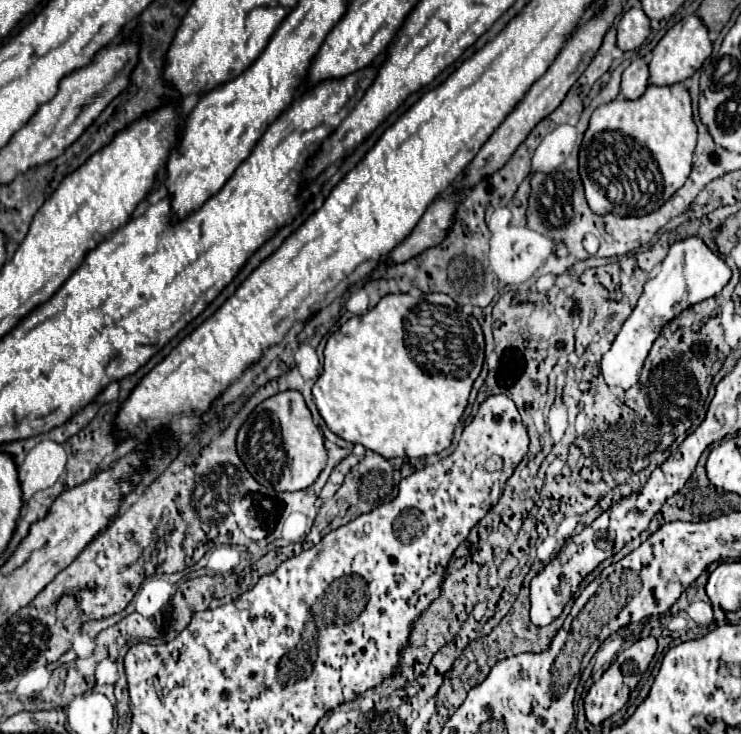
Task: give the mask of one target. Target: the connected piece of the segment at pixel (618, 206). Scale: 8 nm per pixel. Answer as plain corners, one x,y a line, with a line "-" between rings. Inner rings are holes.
683,84
649,86
637,100
615,98
609,104
599,106
589,122
579,152
579,172
585,186
587,204
595,214
619,214
619,216
645,216
655,212
667,202
689,178
693,166
693,152
697,146
697,124
693,120
693,106
689,90

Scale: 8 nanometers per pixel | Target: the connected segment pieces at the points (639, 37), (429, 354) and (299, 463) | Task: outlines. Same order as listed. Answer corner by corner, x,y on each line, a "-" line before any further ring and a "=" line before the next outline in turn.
631,8
621,16
621,22
617,26
617,46
623,52
639,48
647,36
649,36
649,18
641,8
=
387,294
379,300
379,304
361,314
361,316
353,316
349,318
335,334
331,334
331,338
327,340
325,346
325,362
323,362
323,374
317,378
315,386
313,386
313,400
317,404
319,414
323,416
327,428
341,436
347,442
353,444
361,444
377,454
381,454
383,458
397,458
397,456
413,456
413,458
423,458
423,456
431,456
431,454
439,454
445,448
451,446
453,440
453,430
457,426
457,422
461,420
465,408
467,408
467,400
469,400
469,392
473,382
477,380
481,368
483,368
483,360
485,360
485,338
483,338
483,330
477,322
477,318
473,318
471,314
463,314
461,306
457,306
457,302
453,302
455,306
439,306
439,304
431,304
423,298
415,298
411,294
=
285,390
285,392
275,394
275,396
267,398
265,402
261,402
249,414
249,418
243,422
243,426
239,428
239,434
237,434
237,454
243,460
243,464
247,466
249,474
261,486
273,488
275,492
297,492
297,490
309,488
327,464
327,450
323,446
323,434
313,424
311,412
309,412
301,392
297,392
297,390

